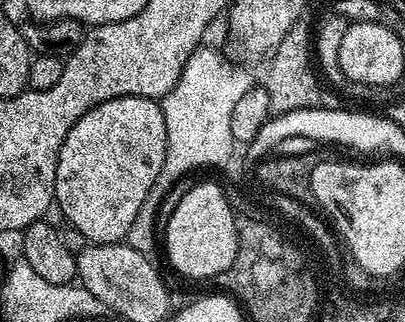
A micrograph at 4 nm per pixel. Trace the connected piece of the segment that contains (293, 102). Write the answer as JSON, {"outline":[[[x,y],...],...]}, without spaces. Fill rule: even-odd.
{"outline":[[[302,19],[295,22],[291,31],[287,31],[287,35],[283,35],[279,47],[271,54],[273,62],[269,65],[269,74],[263,80],[263,86],[267,95],[270,96],[270,107],[274,114],[300,109],[342,108],[343,101],[340,101],[331,90],[325,89],[326,82],[320,76],[317,78],[313,74],[315,53],[311,48],[311,25],[309,29],[307,21]]]}

